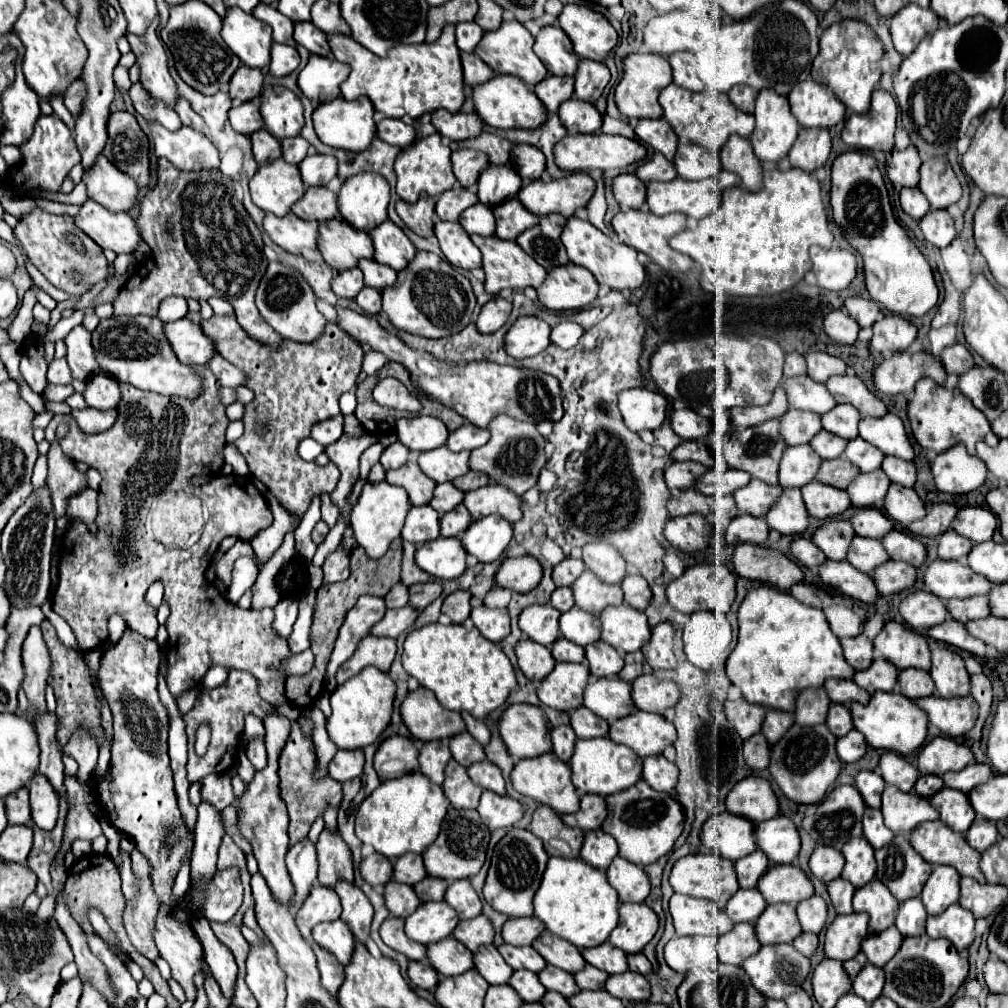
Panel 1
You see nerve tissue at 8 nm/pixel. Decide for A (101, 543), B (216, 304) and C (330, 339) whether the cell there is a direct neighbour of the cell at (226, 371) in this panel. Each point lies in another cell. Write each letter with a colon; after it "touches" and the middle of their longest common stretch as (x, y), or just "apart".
A: touches (214, 375)
B: apart
C: touches (235, 366)

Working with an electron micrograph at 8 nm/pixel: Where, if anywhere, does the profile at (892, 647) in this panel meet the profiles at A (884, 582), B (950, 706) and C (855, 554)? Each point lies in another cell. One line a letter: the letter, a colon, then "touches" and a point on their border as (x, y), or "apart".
A: apart
B: apart
C: apart

